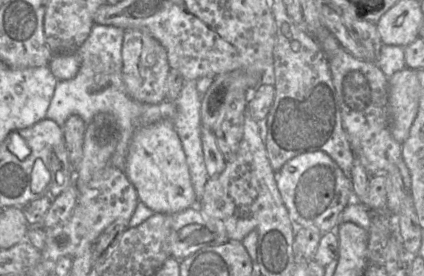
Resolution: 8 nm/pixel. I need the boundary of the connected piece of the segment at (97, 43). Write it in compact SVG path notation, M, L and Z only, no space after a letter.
M95 24L84 43L78 48L81 65L76 76L70 80L58 80L48 107L46 118L63 127L69 116L80 116L89 124L97 114L110 115L119 131L119 140L110 165L124 170L129 146L135 131L160 120L172 121L177 112L175 102L163 101L146 104L131 98L123 81L122 44L125 30L110 25Z

